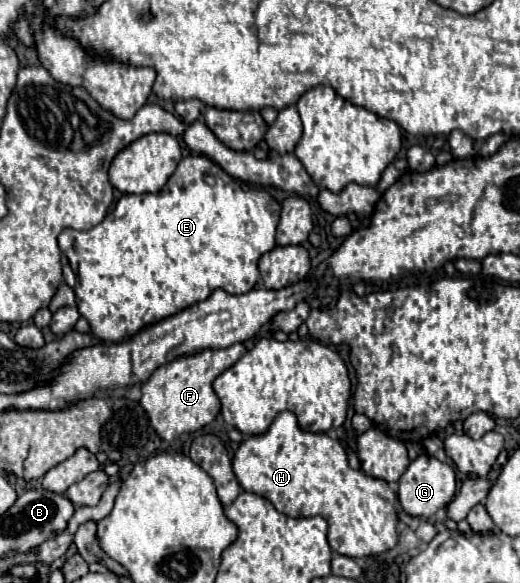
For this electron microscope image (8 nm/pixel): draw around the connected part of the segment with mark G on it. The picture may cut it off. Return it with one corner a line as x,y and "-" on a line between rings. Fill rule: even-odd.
420,455
416,457
410,467
404,471
404,475
400,477
398,481
398,501
400,501
400,507
412,515
412,517
420,517
420,519
430,519
434,517
434,513
442,507
446,507
452,499
454,499
454,493
456,493
456,473
454,469
444,463
444,461
438,461
436,457
430,457
430,455

